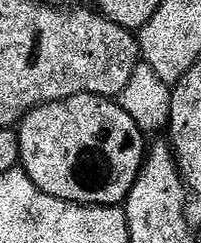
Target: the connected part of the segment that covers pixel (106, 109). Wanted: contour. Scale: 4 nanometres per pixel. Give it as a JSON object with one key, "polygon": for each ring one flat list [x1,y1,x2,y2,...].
{"polygon":[[80,94,36,106,21,119,16,136,21,153,19,166,25,175,43,192,81,206,121,206,145,164,147,153,147,135,123,112,120,101,94,94]]}

